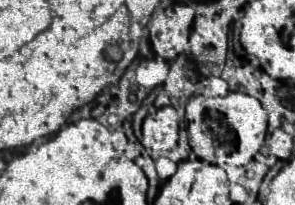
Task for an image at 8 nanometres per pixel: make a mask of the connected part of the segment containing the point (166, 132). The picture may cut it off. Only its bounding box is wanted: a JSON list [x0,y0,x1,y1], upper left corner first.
[142,107,178,153]

